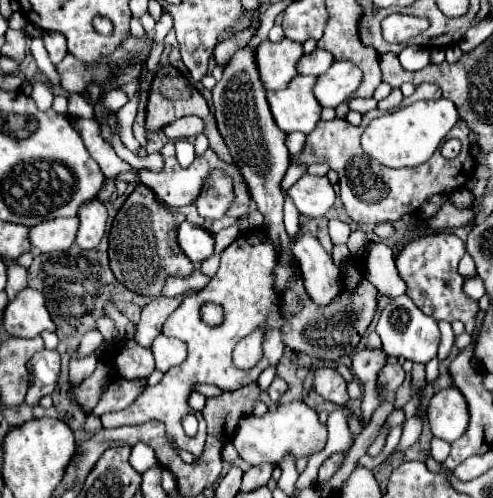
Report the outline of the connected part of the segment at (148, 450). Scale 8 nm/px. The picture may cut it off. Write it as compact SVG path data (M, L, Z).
M138 443L138 445L132 447L130 463L132 463L132 467L134 467L140 475L144 475L146 471L150 471L150 469L154 469L154 467L162 469L160 463L158 463L158 459L156 459L154 449L152 449L150 445L146 445L146 443Z

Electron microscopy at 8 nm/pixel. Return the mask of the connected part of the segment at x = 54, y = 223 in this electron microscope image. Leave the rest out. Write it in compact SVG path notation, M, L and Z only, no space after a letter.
M58 217L30 227L28 239L32 247L38 249L40 253L66 251L74 243L76 229L78 229L78 217Z

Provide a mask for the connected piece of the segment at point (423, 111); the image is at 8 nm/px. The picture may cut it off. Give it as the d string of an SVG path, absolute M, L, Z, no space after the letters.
M444 97L436 101L418 101L374 119L362 133L362 149L366 151L368 157L376 159L378 163L384 161L382 165L386 167L394 169L416 167L426 163L434 155L434 151L444 141L448 131L456 125L456 121L458 111L452 101Z

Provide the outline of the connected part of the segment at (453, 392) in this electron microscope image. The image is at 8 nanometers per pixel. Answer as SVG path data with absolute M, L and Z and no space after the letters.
M456 387L440 389L438 393L434 393L428 401L426 417L434 437L448 443L456 441L464 435L468 423L468 411L462 393Z

